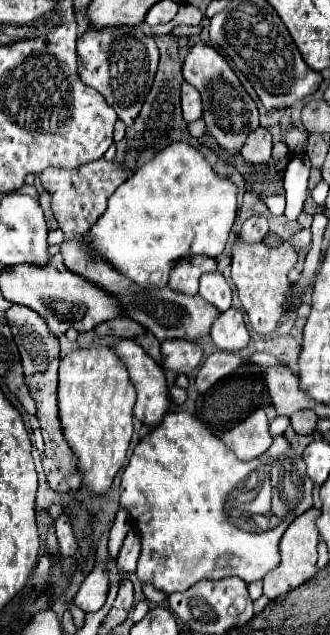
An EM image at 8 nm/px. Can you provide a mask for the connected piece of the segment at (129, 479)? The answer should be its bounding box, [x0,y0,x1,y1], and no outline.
[120,412,312,594]

